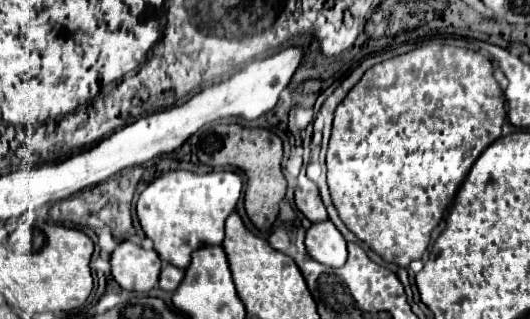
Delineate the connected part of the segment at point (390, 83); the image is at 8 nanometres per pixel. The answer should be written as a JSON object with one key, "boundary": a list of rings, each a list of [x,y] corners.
{"boundary":[[[433,40],[416,47],[405,55],[381,61],[381,63],[373,65],[371,69],[367,69],[365,75],[359,79],[359,83],[349,91],[349,95],[341,101],[341,105],[335,111],[335,119],[333,119],[329,139],[329,151],[327,151],[327,183],[329,183],[331,199],[333,199],[335,209],[339,211],[339,217],[347,225],[347,229],[353,231],[363,243],[367,243],[377,255],[381,255],[389,263],[395,263],[399,267],[407,267],[411,261],[419,259],[429,245],[431,231],[439,225],[449,201],[455,197],[459,185],[467,177],[475,159],[481,155],[481,151],[487,145],[491,145],[495,139],[501,137],[501,125],[507,117],[503,105],[505,105],[503,91],[501,91],[497,79],[493,77],[491,61],[485,55],[471,49],[455,47],[441,42],[437,45],[437,40]]]}

